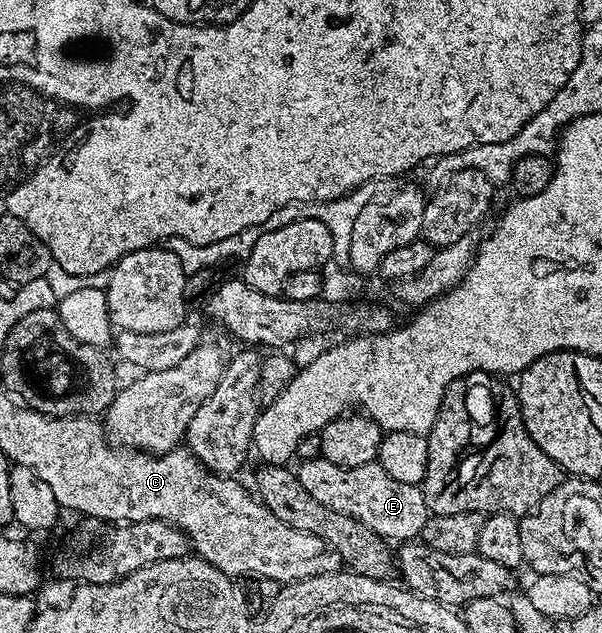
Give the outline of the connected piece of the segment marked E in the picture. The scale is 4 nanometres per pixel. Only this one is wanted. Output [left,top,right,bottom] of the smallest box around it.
[296,456,431,543]

